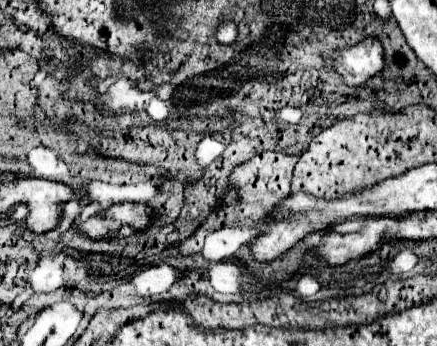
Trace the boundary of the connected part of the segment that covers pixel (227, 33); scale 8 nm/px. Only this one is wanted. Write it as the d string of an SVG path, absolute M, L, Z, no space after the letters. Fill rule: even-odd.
M224 22L218 26L218 34L216 34L218 42L222 44L232 44L236 40L236 24L234 22Z

